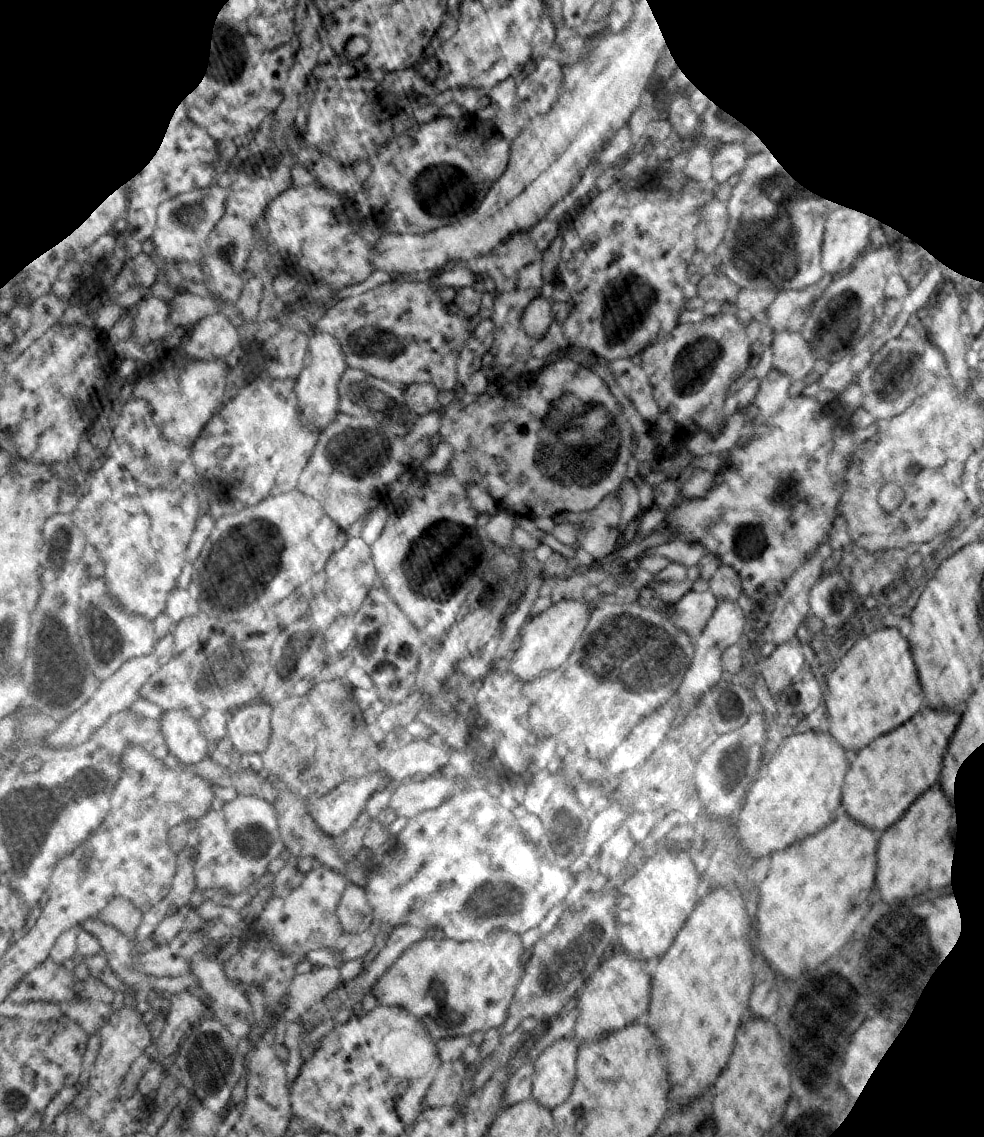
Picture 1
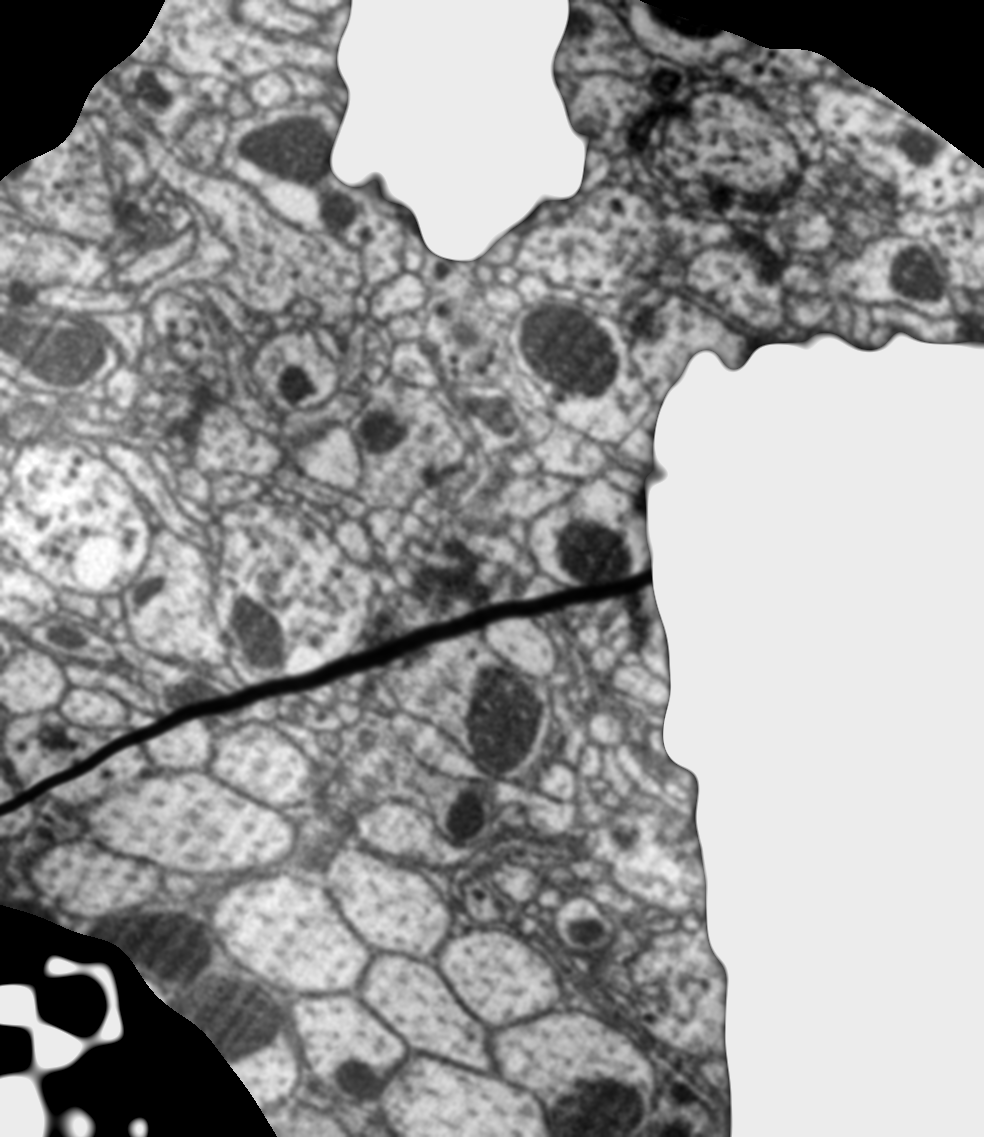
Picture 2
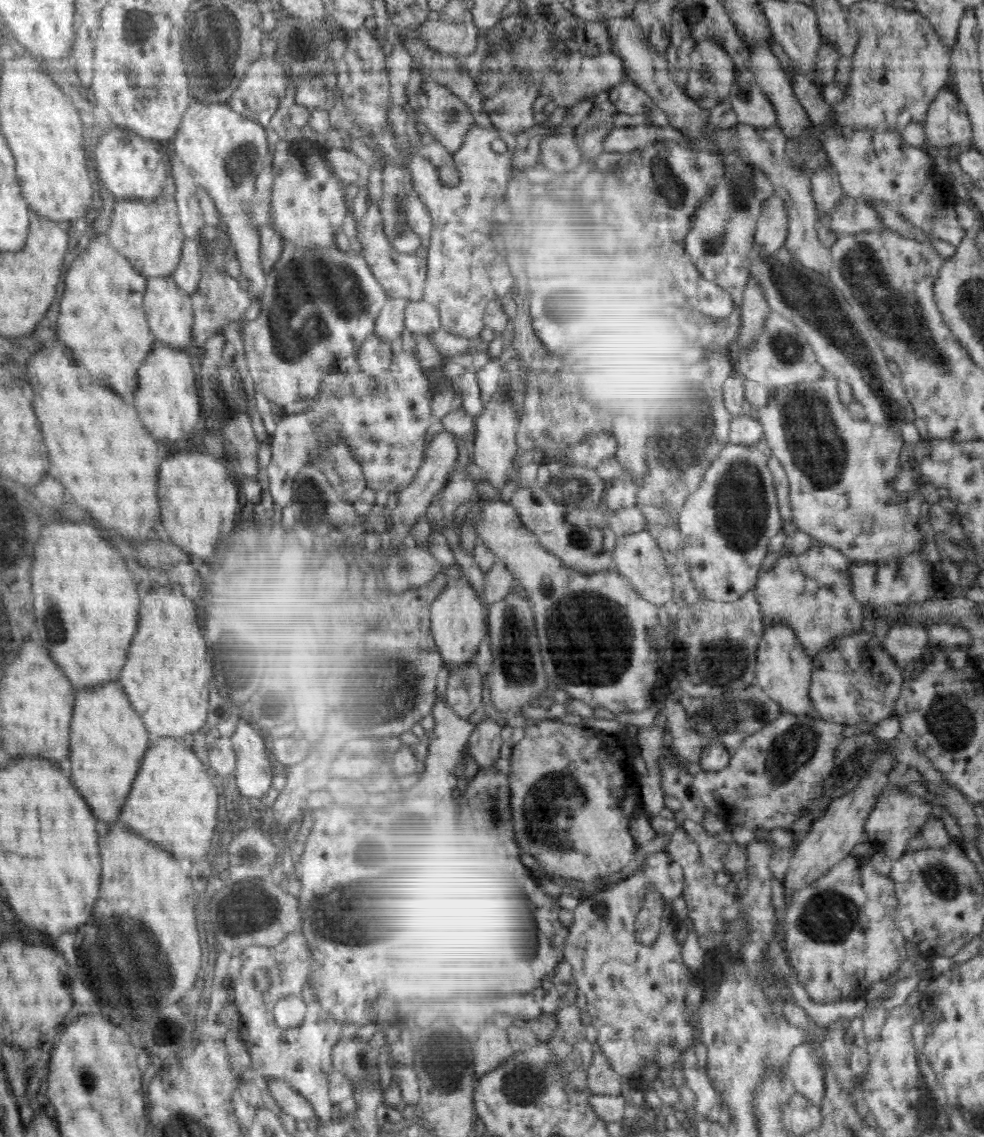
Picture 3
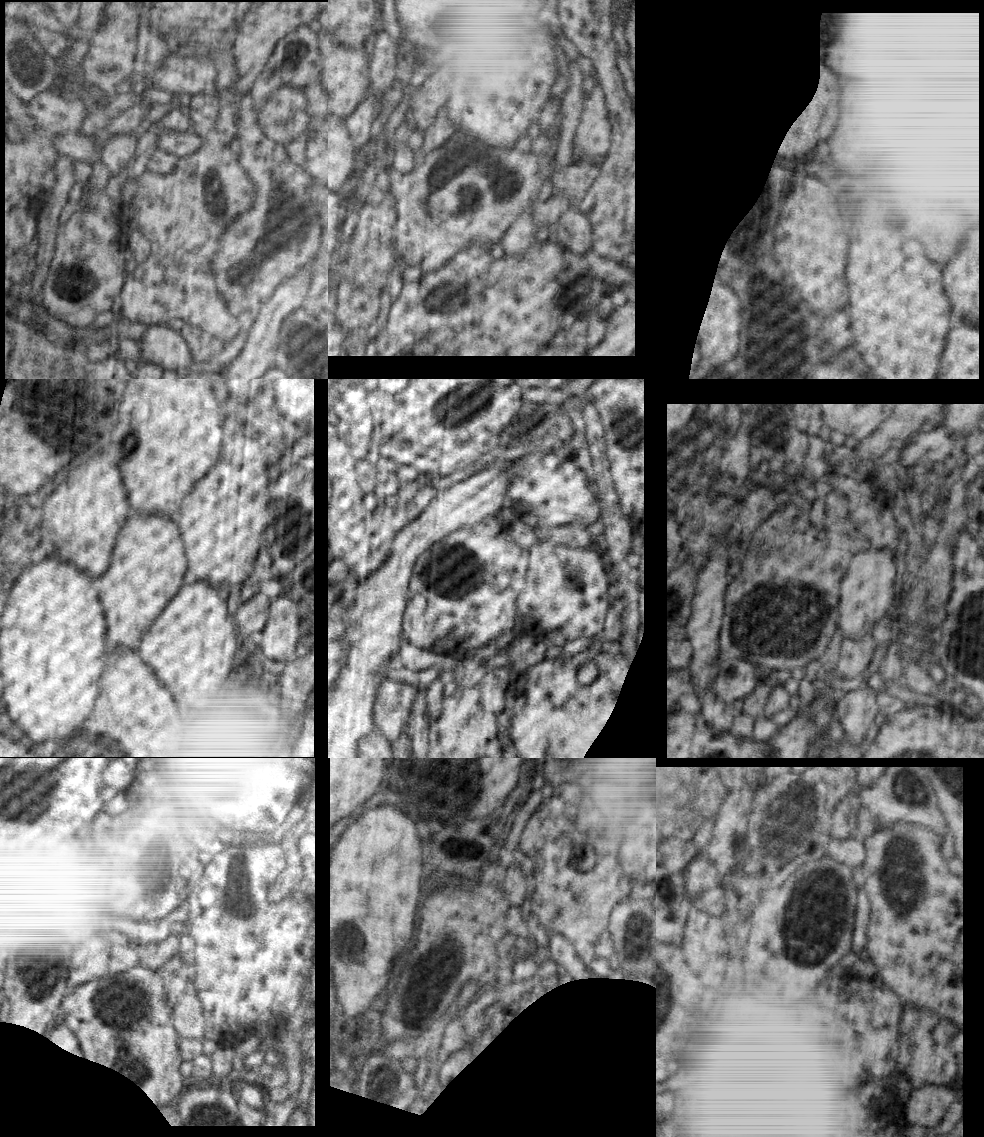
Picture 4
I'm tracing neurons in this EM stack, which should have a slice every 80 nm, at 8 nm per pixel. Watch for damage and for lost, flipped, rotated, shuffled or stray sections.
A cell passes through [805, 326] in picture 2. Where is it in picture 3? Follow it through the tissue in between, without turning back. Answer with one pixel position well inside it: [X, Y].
[905, 644]

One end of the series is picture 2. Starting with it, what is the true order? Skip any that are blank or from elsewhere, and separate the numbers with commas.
2, 1, 4, 3

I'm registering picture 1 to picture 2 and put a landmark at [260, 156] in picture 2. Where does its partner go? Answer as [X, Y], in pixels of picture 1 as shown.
[29, 857]

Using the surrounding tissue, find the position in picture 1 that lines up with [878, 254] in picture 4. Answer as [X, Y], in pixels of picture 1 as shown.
[695, 1062]

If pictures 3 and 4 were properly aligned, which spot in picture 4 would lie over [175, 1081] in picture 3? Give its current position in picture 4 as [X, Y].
[451, 890]

